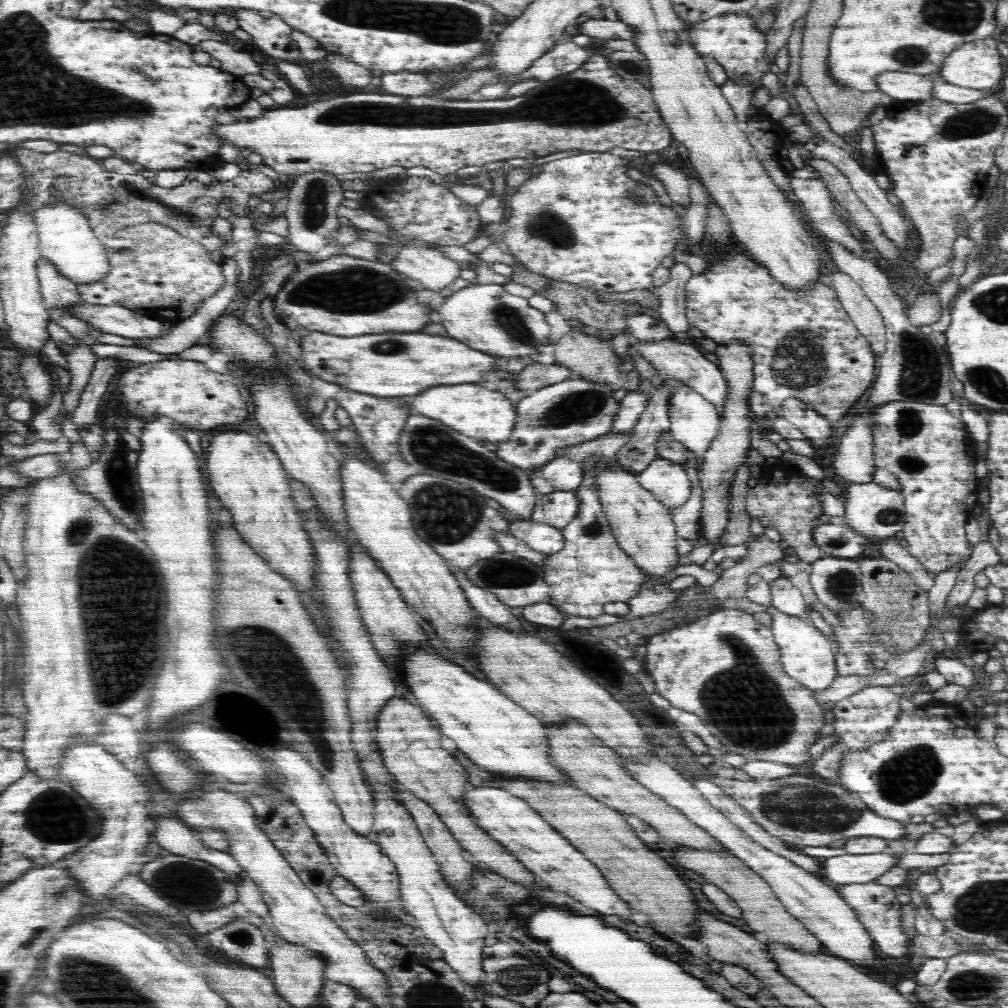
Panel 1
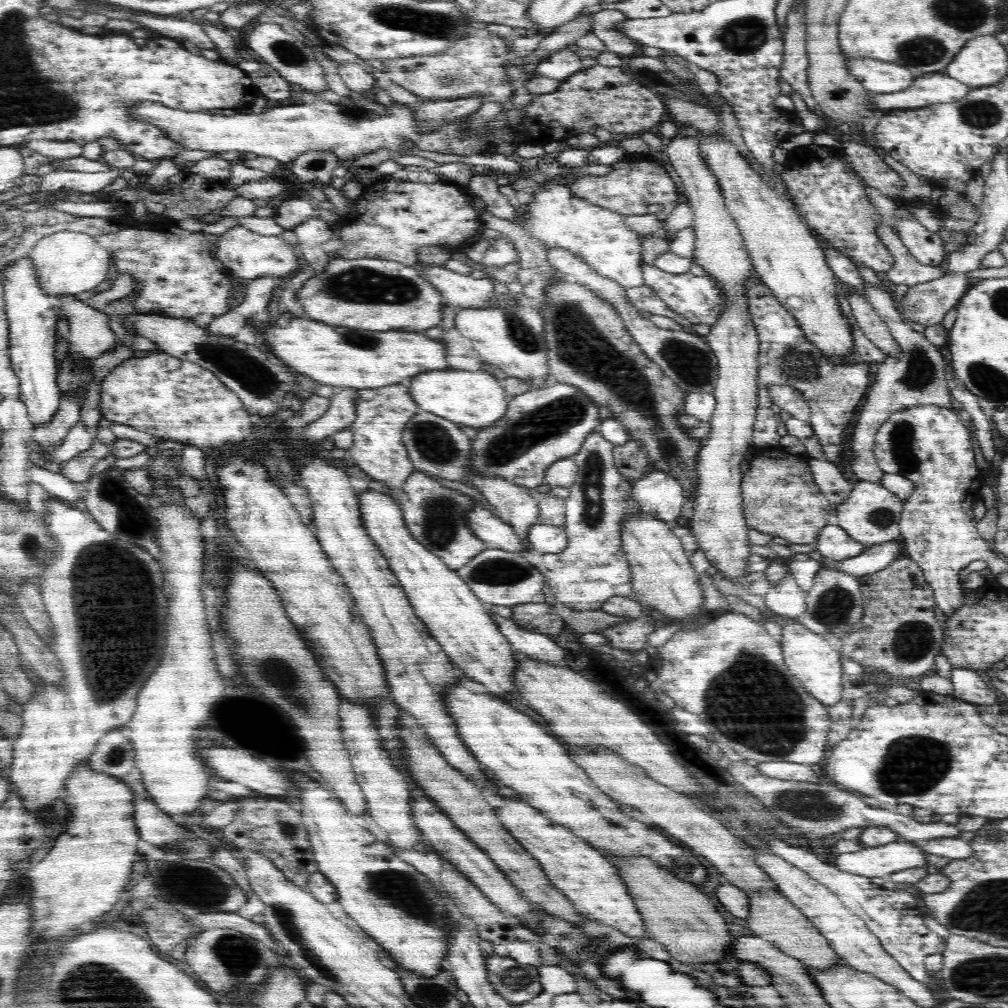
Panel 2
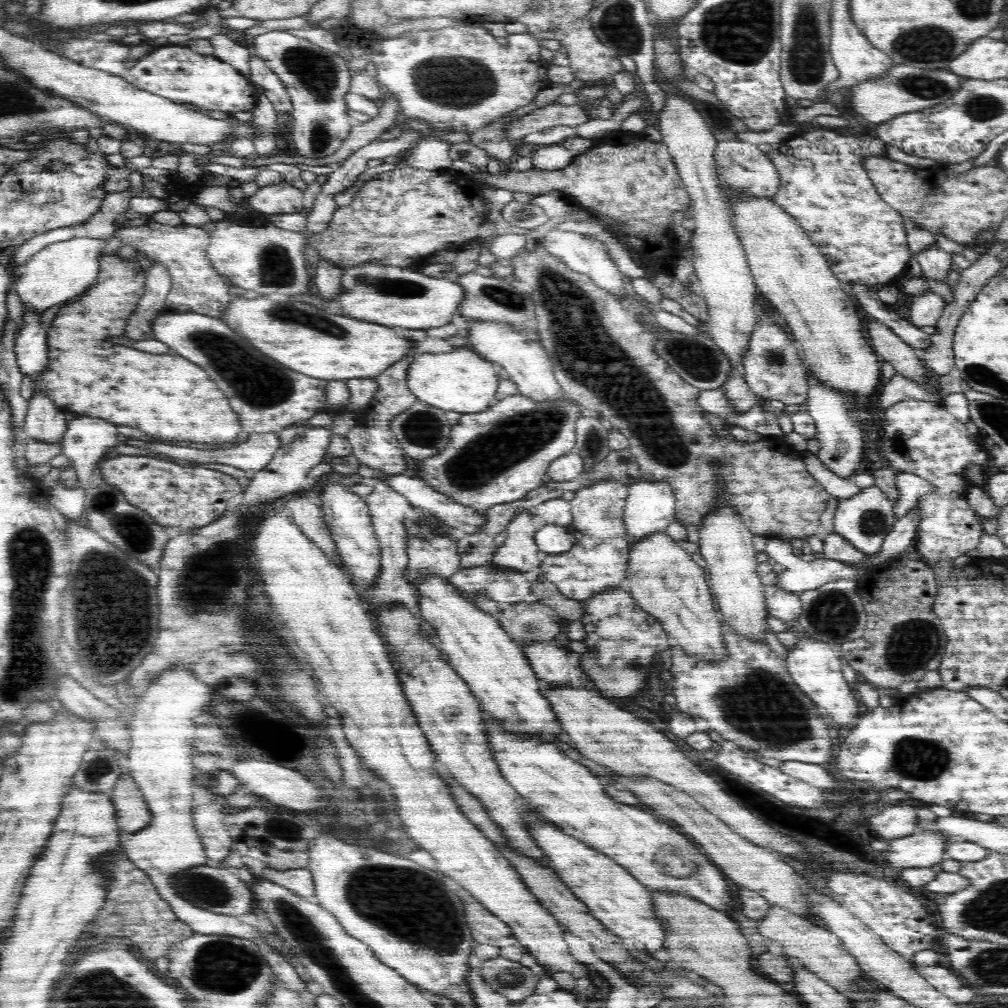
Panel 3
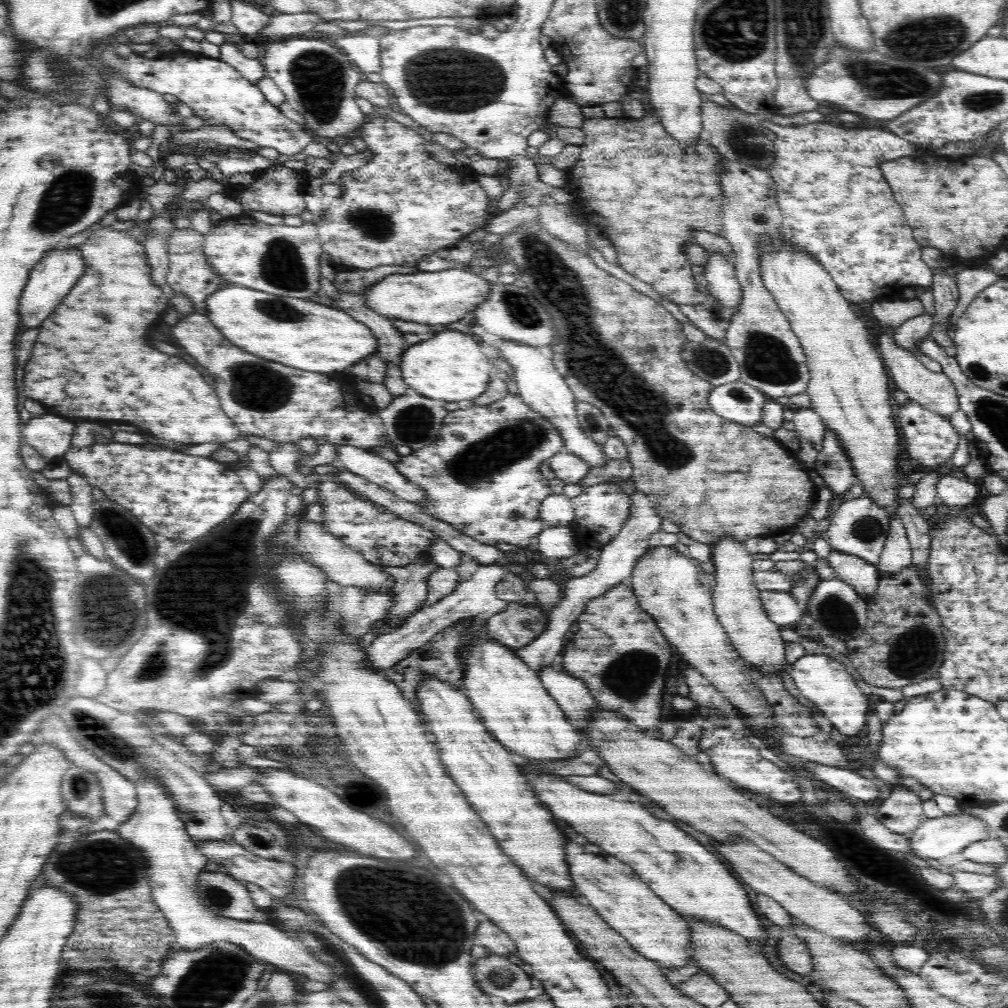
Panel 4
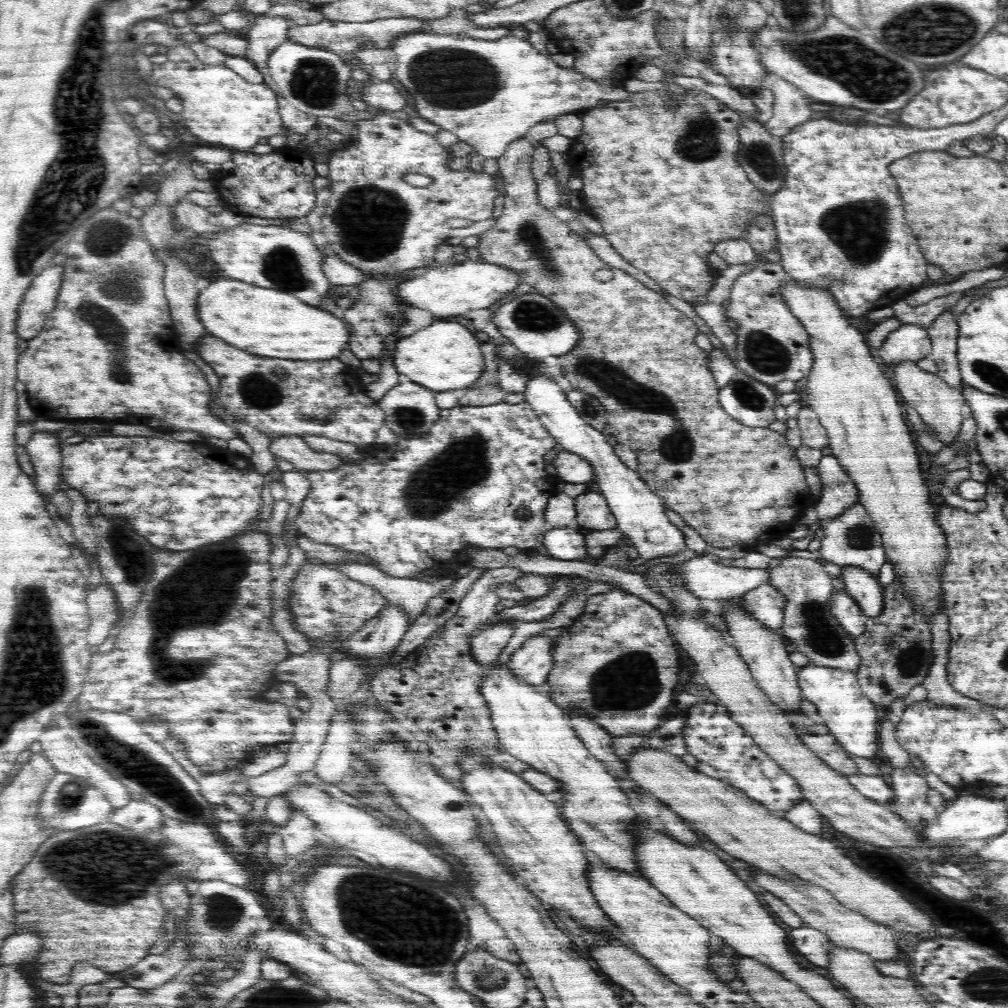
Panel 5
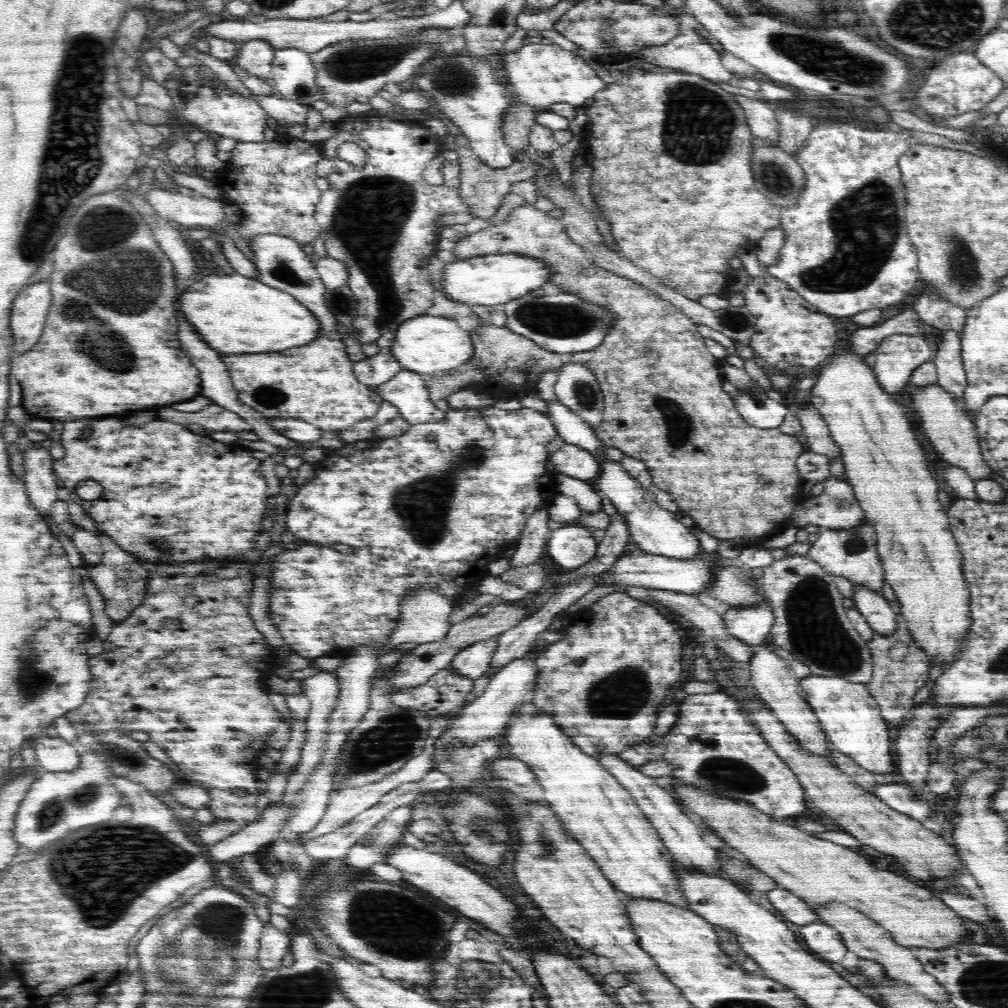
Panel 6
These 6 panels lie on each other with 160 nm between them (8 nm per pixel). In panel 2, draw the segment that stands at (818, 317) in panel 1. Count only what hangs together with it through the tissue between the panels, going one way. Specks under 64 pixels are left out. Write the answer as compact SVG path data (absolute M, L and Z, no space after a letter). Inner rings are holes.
M642 262L641 266L643 266L645 284L650 286L674 312L687 318L690 326L707 324L712 327L712 324L718 320L718 316L722 314L724 299L720 294L724 292L724 289L710 275L697 277L690 273L670 274L656 268L656 266L648 266L644 262ZM751 278L745 284L745 295L747 298L747 311L751 316L755 329L759 334L759 370L757 373L757 386L759 389L758 410L753 426L753 446L757 451L761 451L766 446L777 447L780 435L776 432L778 417L772 412L772 397L770 397L770 389L768 386L793 386L799 390L810 407L810 424L813 426L815 435L818 437L822 445L824 457L832 463L840 463L840 454L844 450L844 430L846 426L854 420L854 410L858 408L858 404L862 402L862 398L866 396L866 390L870 386L870 368L865 362L858 361L834 361L828 359L814 343L810 342L802 327L796 322L796 317L792 316L780 304L780 301L774 297L774 293L762 281Z

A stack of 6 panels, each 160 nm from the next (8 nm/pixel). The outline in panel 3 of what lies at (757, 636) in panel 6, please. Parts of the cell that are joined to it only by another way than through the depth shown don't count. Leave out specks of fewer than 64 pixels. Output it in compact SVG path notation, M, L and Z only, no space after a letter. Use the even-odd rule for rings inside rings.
M778 585L765 586L765 604L769 615L783 622L797 620L803 611L799 594L787 592Z

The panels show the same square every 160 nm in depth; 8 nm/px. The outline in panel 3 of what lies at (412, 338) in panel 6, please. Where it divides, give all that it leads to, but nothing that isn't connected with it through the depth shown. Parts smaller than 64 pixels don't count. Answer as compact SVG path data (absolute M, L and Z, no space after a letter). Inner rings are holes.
M459 342L452 352L424 352L416 354L407 371L411 393L430 406L461 414L476 414L494 406L499 377L493 363L482 358L472 348Z

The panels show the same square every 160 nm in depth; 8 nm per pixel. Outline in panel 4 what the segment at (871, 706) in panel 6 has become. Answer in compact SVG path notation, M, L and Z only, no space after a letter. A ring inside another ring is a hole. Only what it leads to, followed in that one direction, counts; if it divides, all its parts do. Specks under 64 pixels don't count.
M805 653L791 664L791 668L791 677L800 694L819 708L833 724L835 732L839 731L850 739L866 733L866 717L871 712L868 710L868 698L840 661L822 654Z

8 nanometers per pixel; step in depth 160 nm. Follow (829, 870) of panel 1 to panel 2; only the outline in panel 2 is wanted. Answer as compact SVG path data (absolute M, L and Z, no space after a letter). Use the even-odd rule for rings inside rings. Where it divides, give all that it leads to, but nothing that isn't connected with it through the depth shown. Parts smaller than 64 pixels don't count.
M900 840L839 854L835 867L850 874L880 878L906 868L924 867L925 854L919 843Z

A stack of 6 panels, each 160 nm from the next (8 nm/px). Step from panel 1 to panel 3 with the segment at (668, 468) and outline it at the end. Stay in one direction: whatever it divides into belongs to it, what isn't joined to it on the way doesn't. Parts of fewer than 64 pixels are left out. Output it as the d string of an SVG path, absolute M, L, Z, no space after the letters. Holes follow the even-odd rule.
M641 480L629 486L624 519L630 543L642 541L642 538L648 536L648 534L665 533L666 528L672 522L675 522L674 514L676 514L676 498L668 482L646 482Z

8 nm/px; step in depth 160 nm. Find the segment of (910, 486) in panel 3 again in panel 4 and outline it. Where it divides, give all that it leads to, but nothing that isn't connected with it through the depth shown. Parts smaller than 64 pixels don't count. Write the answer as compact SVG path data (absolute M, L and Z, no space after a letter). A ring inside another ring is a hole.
M954 476L942 477L936 484L936 491L939 503L965 509L975 506L975 499L980 494L980 490L966 478L960 479ZM897 514L889 516L889 534L880 560L875 564L880 573L894 574L912 565L912 549L904 524Z

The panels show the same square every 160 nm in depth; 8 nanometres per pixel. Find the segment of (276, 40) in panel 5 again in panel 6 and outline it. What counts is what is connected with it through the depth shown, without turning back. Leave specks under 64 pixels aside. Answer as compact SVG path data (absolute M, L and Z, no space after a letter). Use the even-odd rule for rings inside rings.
M250 40L240 44L239 54L232 64L250 75L269 81L275 50L266 40Z

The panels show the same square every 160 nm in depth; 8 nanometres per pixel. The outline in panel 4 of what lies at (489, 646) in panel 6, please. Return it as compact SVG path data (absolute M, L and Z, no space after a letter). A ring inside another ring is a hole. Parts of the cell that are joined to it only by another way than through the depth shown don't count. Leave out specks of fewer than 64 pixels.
M524 602L508 603L507 609L486 617L485 632L492 639L504 644L509 649L516 650L530 644L538 634L544 632L546 624L548 624L548 615L542 614L542 610L539 607L526 605Z

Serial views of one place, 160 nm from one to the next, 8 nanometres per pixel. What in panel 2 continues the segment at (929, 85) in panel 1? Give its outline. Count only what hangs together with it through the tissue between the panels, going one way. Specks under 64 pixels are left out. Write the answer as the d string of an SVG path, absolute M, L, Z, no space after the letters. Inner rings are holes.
M870 58L845 60L848 73L872 94L900 92L912 86L916 78L914 73L898 64Z

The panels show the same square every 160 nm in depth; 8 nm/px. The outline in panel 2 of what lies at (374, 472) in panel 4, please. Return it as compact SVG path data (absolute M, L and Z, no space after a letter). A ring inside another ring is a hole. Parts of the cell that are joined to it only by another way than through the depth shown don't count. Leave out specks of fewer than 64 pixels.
M476 505L468 510L469 528L472 533L486 543L488 549L502 549L522 553L526 543L522 541L512 526L505 524L496 514Z

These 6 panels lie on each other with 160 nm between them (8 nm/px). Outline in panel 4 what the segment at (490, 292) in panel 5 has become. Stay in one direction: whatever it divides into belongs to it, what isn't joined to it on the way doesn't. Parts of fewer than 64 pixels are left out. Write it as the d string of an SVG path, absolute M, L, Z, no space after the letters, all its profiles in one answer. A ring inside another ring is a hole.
M462 269L442 270L440 272L420 271L412 274L392 274L378 280L374 286L368 287L362 294L365 305L384 318L399 318L406 322L417 322L428 325L447 325L464 318L467 312L472 312L483 300L488 298L492 282Z

